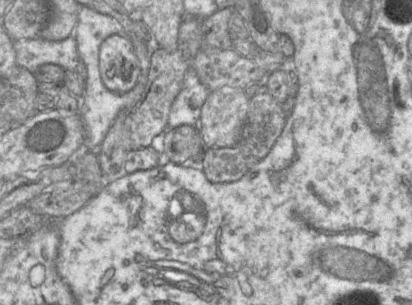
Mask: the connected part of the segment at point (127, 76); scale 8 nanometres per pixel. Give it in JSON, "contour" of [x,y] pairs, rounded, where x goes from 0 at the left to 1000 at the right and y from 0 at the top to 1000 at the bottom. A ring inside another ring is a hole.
{"contour":[[[277,111],[245,141],[240,233],[262,295],[303,305],[323,292],[342,226],[320,134],[306,115]]]}

